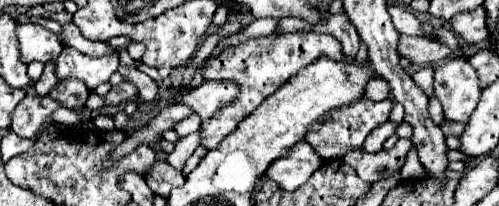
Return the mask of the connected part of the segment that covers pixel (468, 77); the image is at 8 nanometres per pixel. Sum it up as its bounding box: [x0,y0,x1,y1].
[433,58,481,124]

